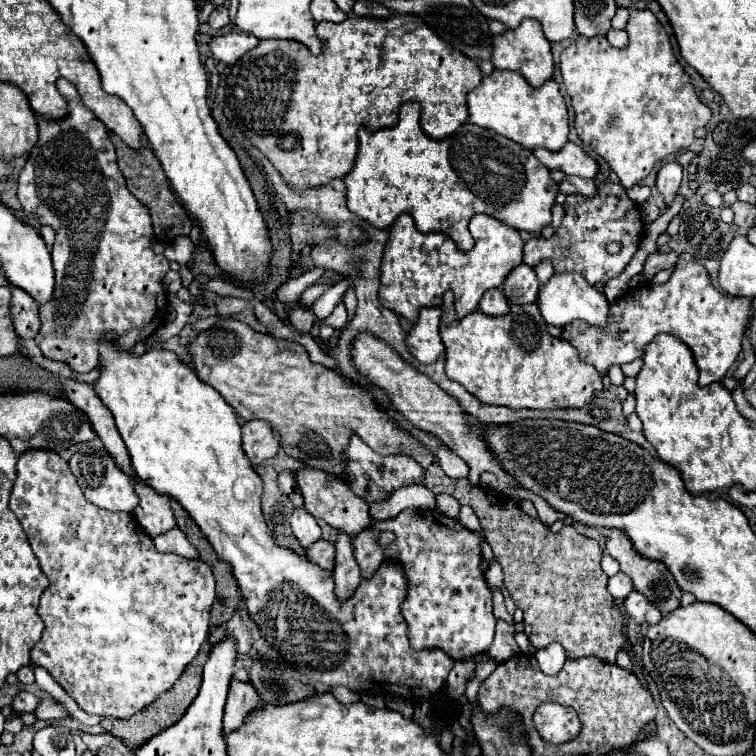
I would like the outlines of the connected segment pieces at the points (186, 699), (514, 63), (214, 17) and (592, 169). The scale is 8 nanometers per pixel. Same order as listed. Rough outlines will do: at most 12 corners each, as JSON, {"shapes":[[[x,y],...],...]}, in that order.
{"shapes":[[[202,644],[170,692],[130,720],[104,716],[100,726],[128,748],[184,716],[200,690],[212,648]],[[536,20],[496,36],[492,64],[534,88],[554,74],[550,42]],[[218,6],[210,14],[208,24],[212,30],[230,24],[228,8]],[[580,146],[536,148],[534,156],[550,170],[594,180],[598,162]]]}

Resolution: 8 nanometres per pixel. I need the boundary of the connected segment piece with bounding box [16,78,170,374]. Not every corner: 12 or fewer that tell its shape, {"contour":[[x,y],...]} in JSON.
{"contour":[[68,80],[16,198],[56,230],[36,344],[82,374],[166,320],[170,262]]}

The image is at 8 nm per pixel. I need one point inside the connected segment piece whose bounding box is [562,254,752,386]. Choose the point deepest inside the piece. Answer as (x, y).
(711, 324)

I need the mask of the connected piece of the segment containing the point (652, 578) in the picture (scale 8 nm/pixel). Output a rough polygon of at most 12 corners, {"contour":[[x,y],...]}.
{"contour":[[612,530],[606,552],[660,612],[680,606],[682,590],[662,562],[642,558]]}

